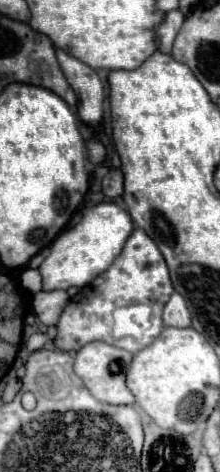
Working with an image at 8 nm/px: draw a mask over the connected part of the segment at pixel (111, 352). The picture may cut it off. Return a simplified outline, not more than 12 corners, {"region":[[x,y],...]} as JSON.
{"region":[[103,341],[75,353],[75,373],[95,399],[131,405],[133,353]]}

